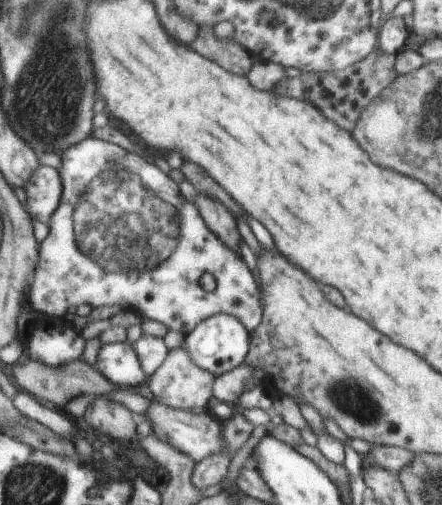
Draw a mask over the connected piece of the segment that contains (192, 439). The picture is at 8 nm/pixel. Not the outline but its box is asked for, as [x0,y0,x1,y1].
[141,399,223,462]

